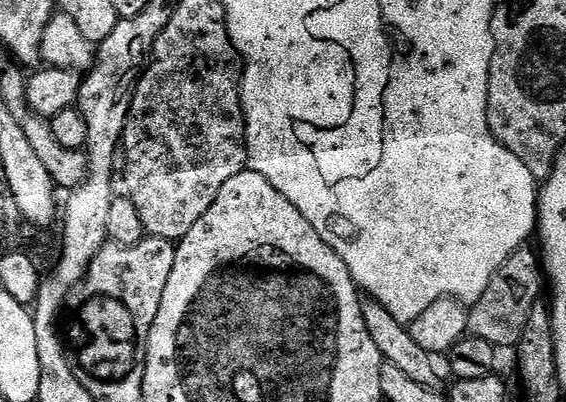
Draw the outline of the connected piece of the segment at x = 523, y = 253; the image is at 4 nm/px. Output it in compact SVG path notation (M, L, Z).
M522 247L495 271L491 283L487 283L487 291L479 295L477 301L472 302L469 309L469 332L468 336L485 339L498 350L515 347L523 335L523 326L531 316L531 307L543 293L543 266L536 248Z

